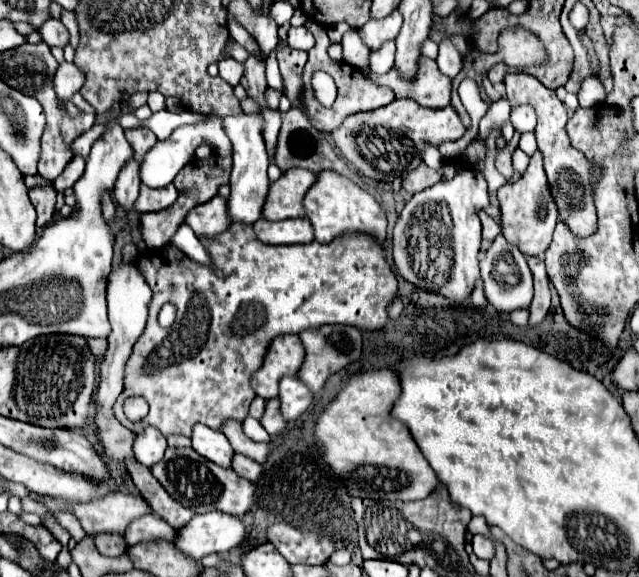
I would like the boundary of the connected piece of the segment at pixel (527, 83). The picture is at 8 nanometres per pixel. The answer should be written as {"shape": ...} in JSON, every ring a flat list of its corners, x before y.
{"shape":[[509,73,505,75,503,83,507,87,507,97,512,107,529,104,537,111,535,137,537,137,539,151,545,157,545,173,549,177,551,193,557,201,563,221,567,221,569,229,579,237,593,233,597,215,595,215,595,205,591,197,591,165,587,165,585,157,569,145,569,137,565,133,565,123,567,123,565,105,557,99,555,91,547,89,545,85,539,85,539,81,535,81,535,77,527,73]]}

